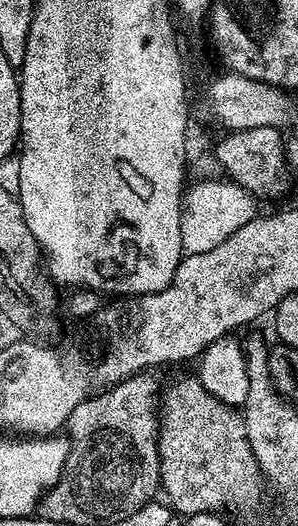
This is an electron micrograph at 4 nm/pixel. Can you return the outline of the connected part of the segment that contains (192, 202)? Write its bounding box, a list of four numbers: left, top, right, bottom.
[180,179,256,255]

